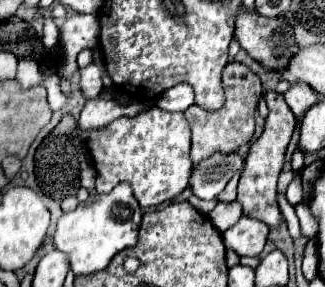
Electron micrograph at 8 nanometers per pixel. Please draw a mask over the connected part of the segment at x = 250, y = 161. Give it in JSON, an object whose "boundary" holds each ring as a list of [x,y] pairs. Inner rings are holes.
{"boundary":[[[265,92],[265,102],[269,106],[269,116],[265,120],[265,130],[263,134],[259,136],[259,140],[255,140],[249,148],[249,154],[245,158],[245,170],[243,170],[243,176],[239,180],[239,188],[237,188],[237,202],[243,206],[245,214],[249,216],[255,216],[257,220],[265,222],[271,230],[279,228],[281,222],[283,222],[283,214],[277,206],[277,176],[283,168],[283,162],[285,162],[285,152],[287,152],[287,146],[289,146],[289,140],[293,136],[293,128],[295,128],[295,116],[291,112],[291,108],[285,104],[285,98],[283,94],[279,92]]]}

